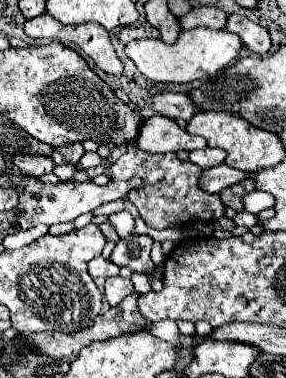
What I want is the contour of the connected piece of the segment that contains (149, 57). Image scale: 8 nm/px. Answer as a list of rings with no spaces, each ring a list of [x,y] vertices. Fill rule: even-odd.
[[[196,27],[190,31],[182,31],[174,45],[166,45],[160,39],[140,39],[130,41],[126,45],[126,55],[134,61],[138,71],[148,77],[150,81],[160,83],[188,83],[194,79],[202,79],[214,75],[228,63],[232,63],[242,47],[238,35],[228,33],[224,29],[216,31],[210,27]]]

